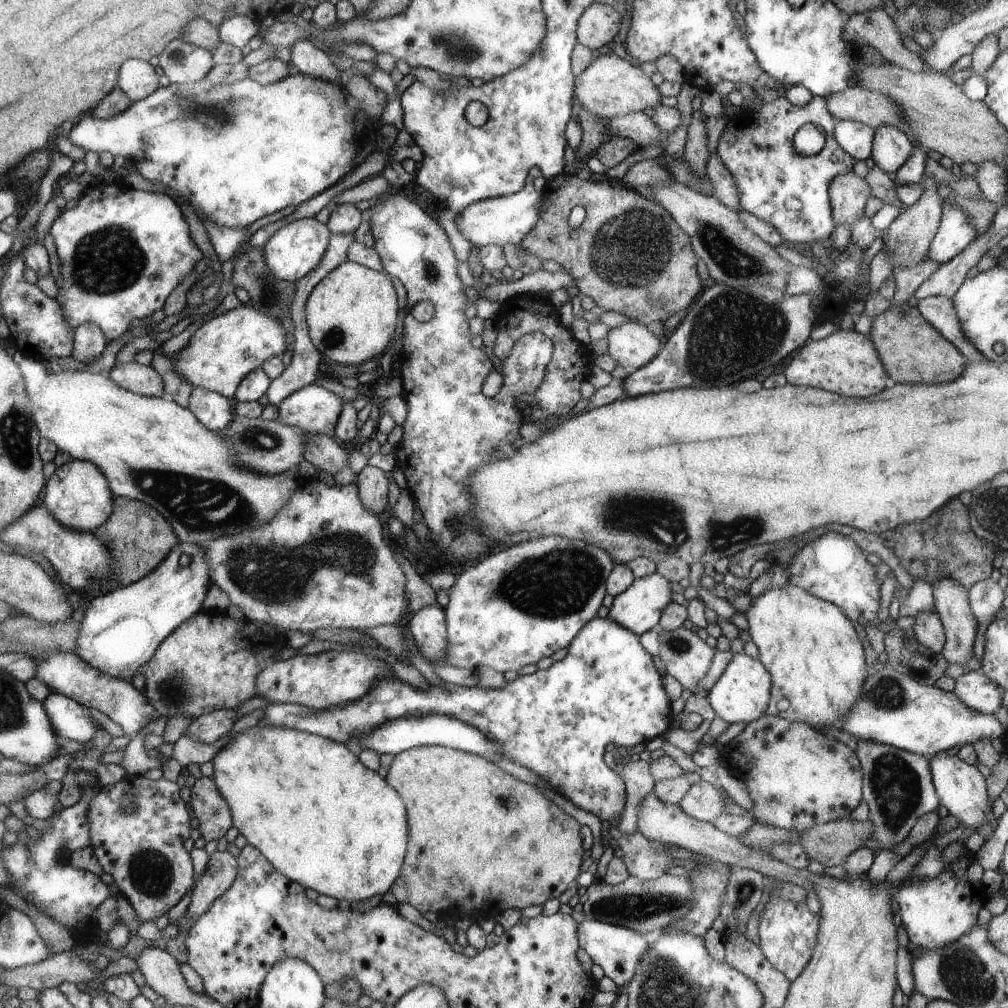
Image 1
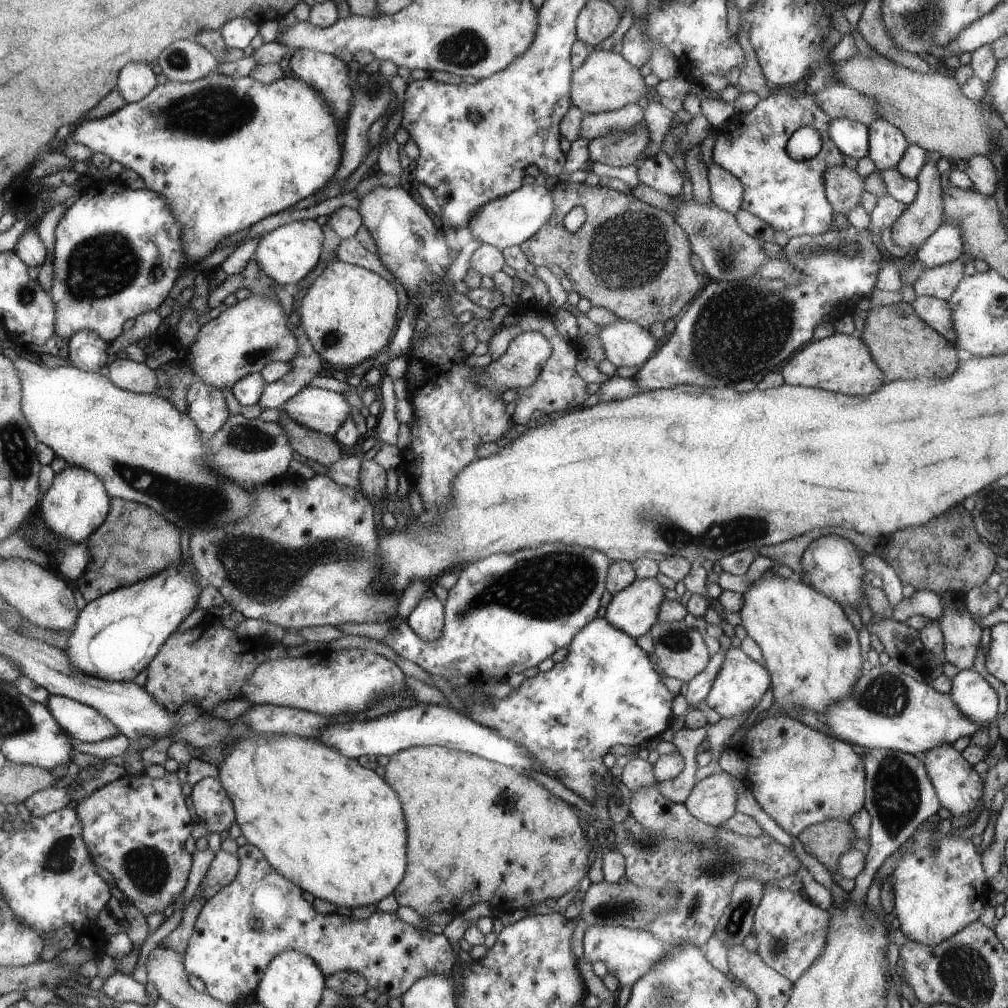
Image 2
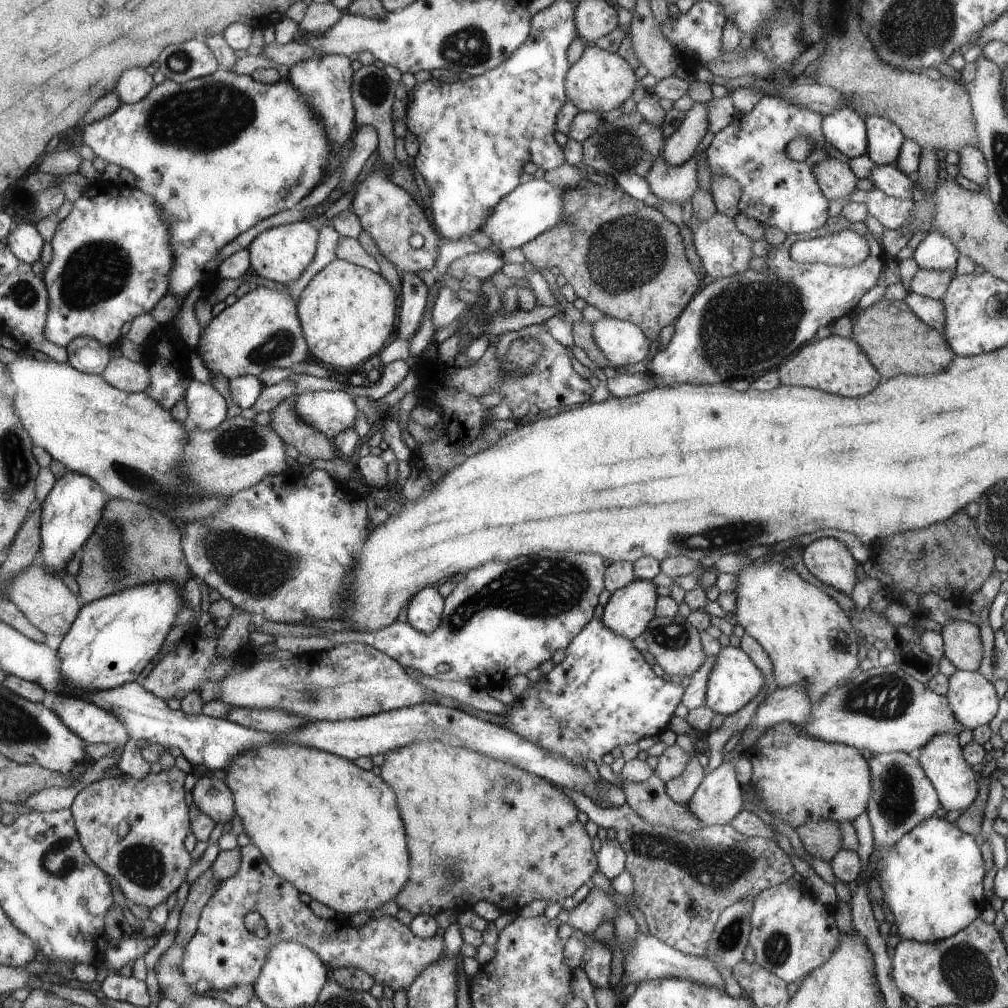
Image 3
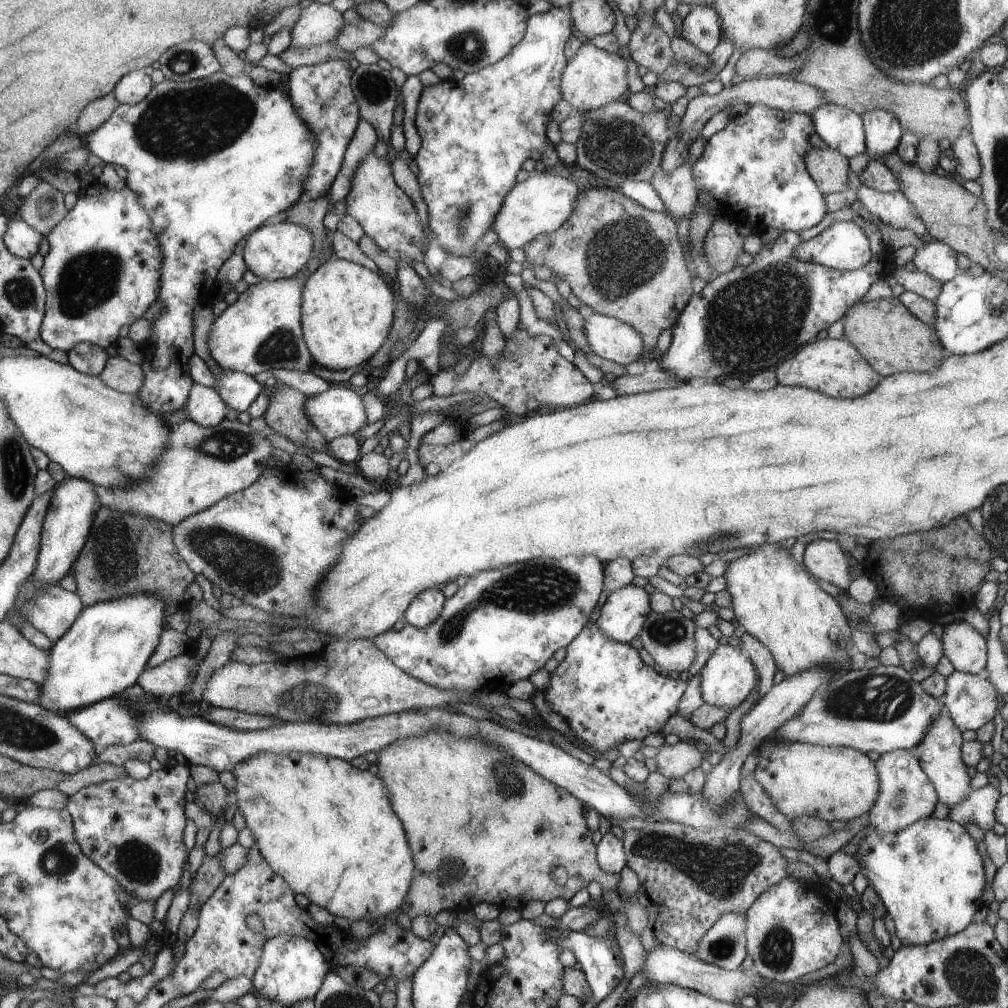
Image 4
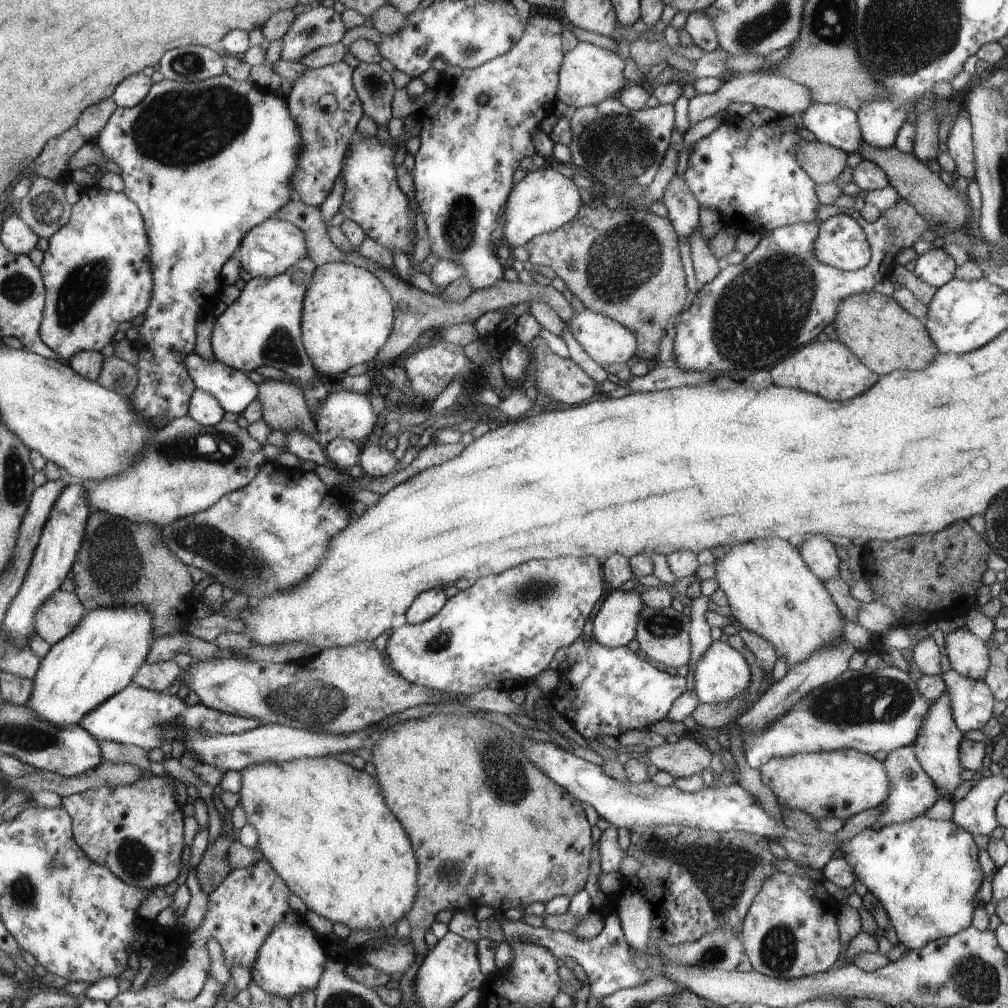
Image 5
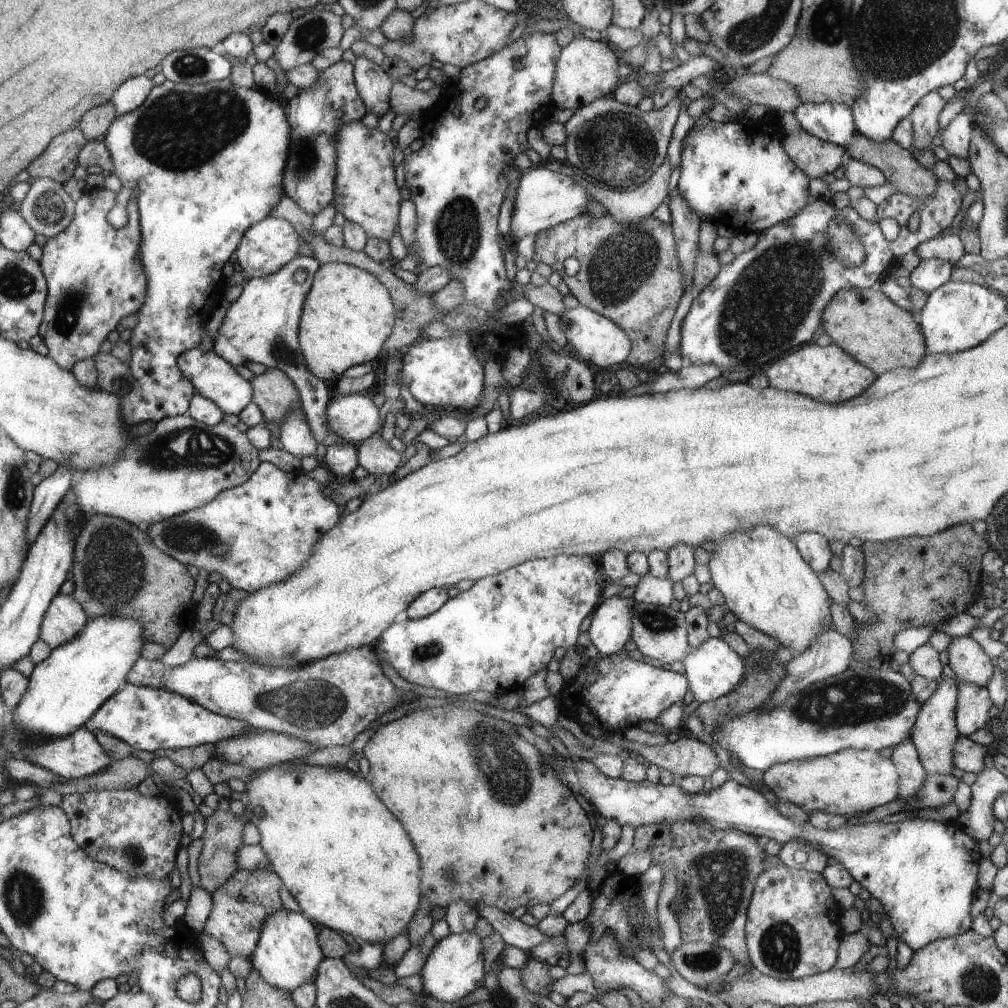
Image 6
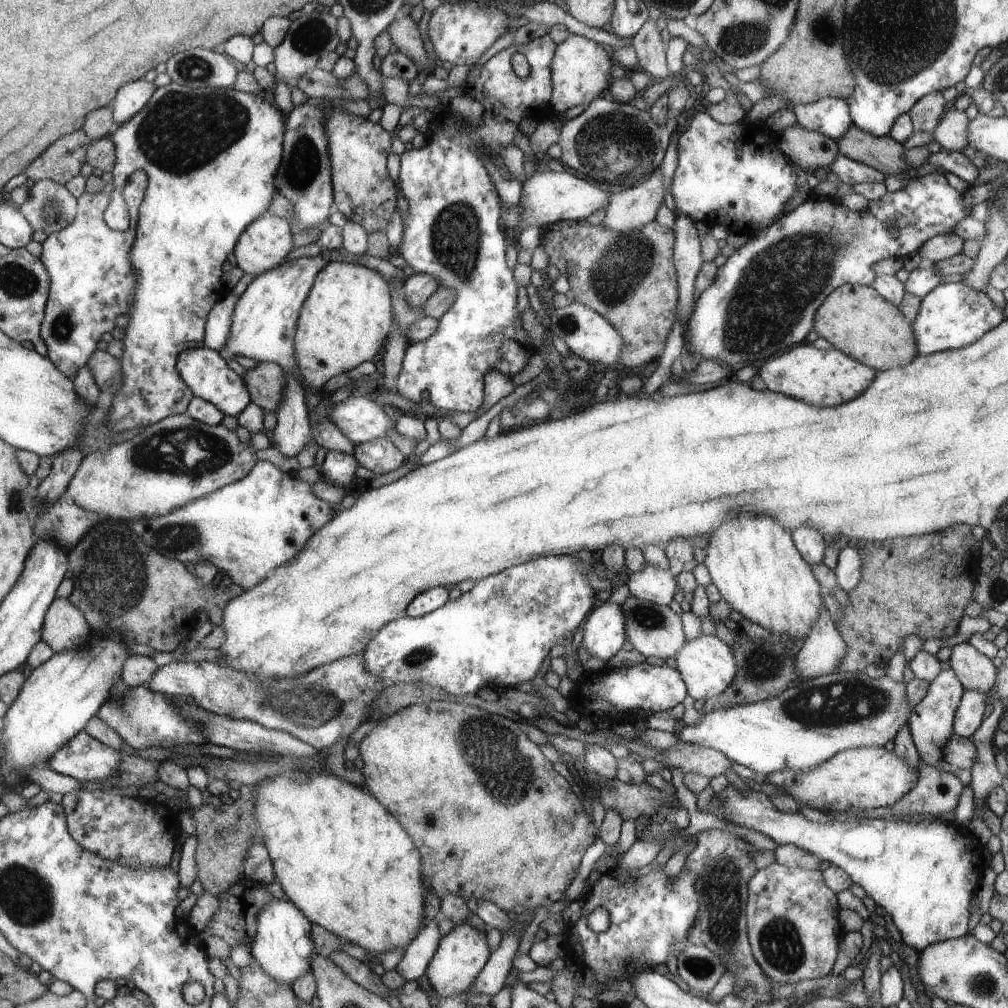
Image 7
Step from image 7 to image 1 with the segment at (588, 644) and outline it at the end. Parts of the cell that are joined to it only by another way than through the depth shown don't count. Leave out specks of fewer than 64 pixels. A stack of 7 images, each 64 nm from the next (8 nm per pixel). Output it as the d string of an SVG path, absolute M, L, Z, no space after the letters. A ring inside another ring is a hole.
M658 572L635 579L629 588L614 597L608 617L641 636L660 624L672 593L670 582Z

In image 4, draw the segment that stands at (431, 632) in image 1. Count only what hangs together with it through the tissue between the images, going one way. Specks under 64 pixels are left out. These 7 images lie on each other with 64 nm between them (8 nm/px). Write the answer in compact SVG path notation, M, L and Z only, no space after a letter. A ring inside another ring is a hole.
M434 588L422 591L404 614L408 624L419 629L430 626L444 610L444 600L444 594Z

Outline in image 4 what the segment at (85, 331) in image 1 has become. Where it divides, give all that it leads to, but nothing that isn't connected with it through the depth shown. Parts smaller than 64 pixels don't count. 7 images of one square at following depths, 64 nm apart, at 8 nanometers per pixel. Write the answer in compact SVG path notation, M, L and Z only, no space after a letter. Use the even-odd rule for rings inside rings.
M80 342L67 353L68 363L78 372L90 376L99 376L109 362L108 354L104 348Z

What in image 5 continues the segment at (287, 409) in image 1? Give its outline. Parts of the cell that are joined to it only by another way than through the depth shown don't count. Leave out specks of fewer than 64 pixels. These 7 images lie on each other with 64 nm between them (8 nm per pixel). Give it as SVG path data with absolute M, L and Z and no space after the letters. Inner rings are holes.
M338 390L326 396L318 412L313 413L314 422L317 424L317 441L325 448L326 444L335 438L348 438L363 444L372 435L377 424L377 415L374 408L364 393L352 392L350 390Z

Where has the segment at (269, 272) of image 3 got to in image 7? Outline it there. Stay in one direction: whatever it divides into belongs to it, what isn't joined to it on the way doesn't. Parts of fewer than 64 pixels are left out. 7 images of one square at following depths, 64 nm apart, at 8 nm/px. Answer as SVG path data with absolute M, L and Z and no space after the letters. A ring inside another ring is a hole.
M266 212L260 216L242 233L237 242L237 250L234 251L236 267L240 267L246 274L260 276L264 272L276 268L284 262L284 259L294 250L295 245L292 235L294 228L289 218L277 217Z

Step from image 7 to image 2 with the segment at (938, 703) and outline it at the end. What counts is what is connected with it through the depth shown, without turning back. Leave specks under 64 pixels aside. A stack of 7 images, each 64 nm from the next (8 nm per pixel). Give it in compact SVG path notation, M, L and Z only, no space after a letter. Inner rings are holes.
M942 744L938 748L932 748L921 758L941 806L952 816L969 816L971 814L973 817L972 814L984 796L982 775L978 774L973 766L965 758L962 758L962 753L958 752L951 744Z

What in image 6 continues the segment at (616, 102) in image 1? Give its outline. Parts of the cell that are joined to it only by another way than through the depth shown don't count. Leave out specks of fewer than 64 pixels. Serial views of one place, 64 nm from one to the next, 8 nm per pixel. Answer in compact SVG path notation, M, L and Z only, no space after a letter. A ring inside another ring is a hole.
M576 38L561 48L561 55L557 58L556 78L554 78L554 102L558 108L574 111L588 106L596 99L608 96L618 86L618 56L606 46L606 42L592 39Z

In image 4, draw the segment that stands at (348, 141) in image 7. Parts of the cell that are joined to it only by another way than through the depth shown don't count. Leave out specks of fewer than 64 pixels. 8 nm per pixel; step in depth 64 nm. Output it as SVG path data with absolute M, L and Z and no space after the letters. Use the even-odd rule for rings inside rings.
M371 151L360 160L352 178L352 187L345 197L346 213L360 223L365 234L374 240L382 252L387 252L398 264L406 262L416 268L416 262L425 262L430 240L422 234L423 226L418 222L412 200L394 182L392 158L393 153L376 156Z

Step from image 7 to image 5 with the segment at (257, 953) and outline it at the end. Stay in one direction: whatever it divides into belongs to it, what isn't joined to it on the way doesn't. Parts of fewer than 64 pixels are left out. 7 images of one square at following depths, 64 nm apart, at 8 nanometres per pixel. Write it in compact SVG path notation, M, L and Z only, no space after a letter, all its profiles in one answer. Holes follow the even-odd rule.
M305 920L302 924L280 922L274 926L270 936L266 936L265 943L258 951L258 960L254 962L251 980L260 988L265 988L266 992L291 1001L302 992L315 992L328 959L328 951Z

